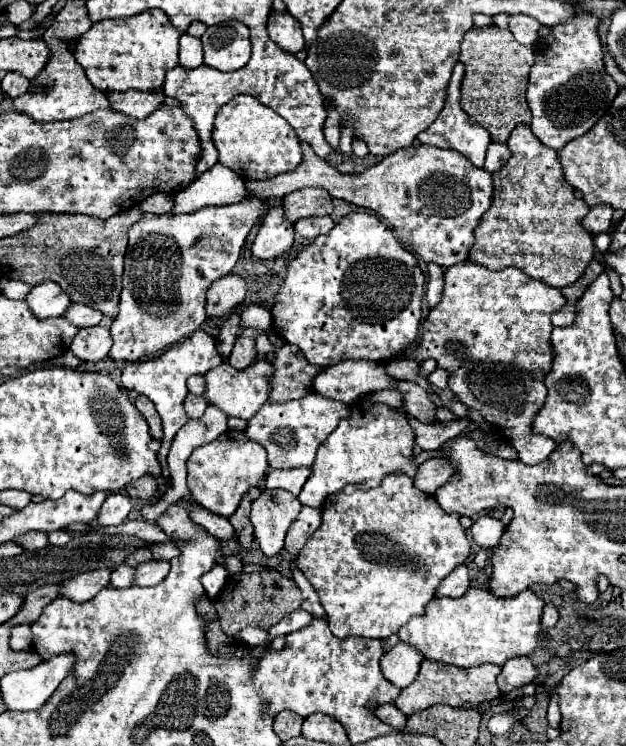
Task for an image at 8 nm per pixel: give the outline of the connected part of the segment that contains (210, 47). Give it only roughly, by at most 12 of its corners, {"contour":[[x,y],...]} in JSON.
{"contour":[[209,26],[205,64],[233,72],[251,58],[249,28]]}

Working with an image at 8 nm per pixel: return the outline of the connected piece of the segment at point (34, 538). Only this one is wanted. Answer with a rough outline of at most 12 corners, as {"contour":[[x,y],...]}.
{"contour":[[27,532],[15,538],[25,550],[47,546],[45,532]]}

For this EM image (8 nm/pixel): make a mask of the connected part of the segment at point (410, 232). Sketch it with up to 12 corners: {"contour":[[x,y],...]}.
{"contour":[[301,142],[297,170],[245,180],[307,186],[371,208],[425,262],[467,260],[493,178],[421,144],[339,174]]}

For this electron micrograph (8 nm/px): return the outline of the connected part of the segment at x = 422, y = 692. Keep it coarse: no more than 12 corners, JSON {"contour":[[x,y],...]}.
{"contour":[[423,660],[395,706],[405,716],[433,704],[479,706],[501,696],[501,668]]}

